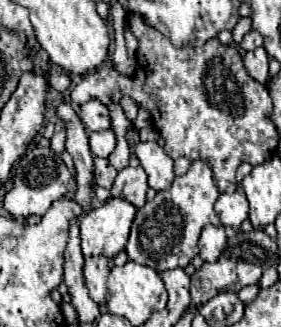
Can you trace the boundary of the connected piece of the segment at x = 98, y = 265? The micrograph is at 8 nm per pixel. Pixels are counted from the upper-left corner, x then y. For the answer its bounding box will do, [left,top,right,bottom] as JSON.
[84,257,110,305]

